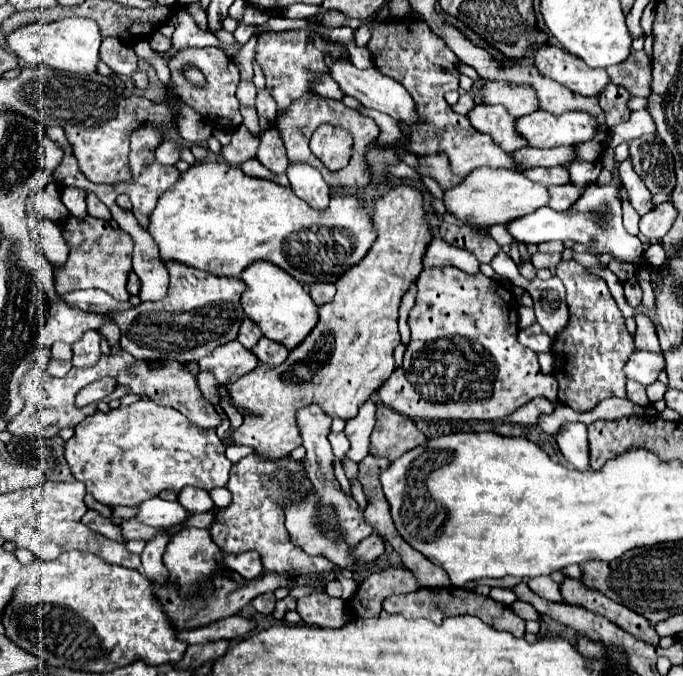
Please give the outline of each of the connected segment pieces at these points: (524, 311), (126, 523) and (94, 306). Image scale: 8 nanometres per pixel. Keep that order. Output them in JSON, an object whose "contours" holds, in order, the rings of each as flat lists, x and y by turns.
{"contours":[[[521,306,517,314,519,314,519,328,529,328,533,322,537,322,537,318,533,316,533,308]],[[135,518,123,520,123,524,119,528,121,528,121,534,123,534,125,540,149,540,157,534,157,528,139,524]],[[75,290,75,292,65,294,63,300,69,306,75,306,75,308,79,306,79,310,101,312,101,314,113,312,113,310,127,310,127,308,131,308,129,302,117,302,103,290]]]}

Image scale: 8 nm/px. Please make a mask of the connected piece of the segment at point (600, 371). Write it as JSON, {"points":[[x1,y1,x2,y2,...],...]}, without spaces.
{"points":[[571,260,557,264,557,276,565,284,569,300,569,324,553,342,553,374,559,382,559,402,575,412,589,412,605,398,625,398,627,378,623,374,623,364,633,354,635,342,625,328,625,318,617,302,609,294,608,286,599,282,597,274,591,274,585,266]]}

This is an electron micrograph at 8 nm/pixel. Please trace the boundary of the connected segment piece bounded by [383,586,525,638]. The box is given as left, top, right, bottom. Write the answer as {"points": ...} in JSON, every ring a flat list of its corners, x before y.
{"points":[[419,588,413,594,399,594,399,596,389,596,383,602,383,610,387,614,399,614,403,618,427,618,433,620,435,624,441,624,443,618,447,616,459,616,459,614,473,614,477,618,481,618,485,624,489,624,495,630,507,630,517,638,525,636,525,620,521,620,519,616,513,614,513,610,501,602,495,602,493,598,463,590,463,588]]}

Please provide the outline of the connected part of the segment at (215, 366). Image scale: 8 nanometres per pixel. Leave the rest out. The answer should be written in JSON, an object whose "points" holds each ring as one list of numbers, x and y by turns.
{"points":[[237,340,219,346,211,356,201,358,199,366,203,372,213,372,221,384,235,382,257,366,257,356,251,350,243,348]]}

